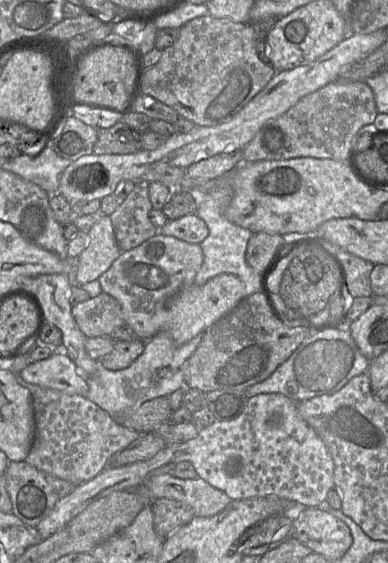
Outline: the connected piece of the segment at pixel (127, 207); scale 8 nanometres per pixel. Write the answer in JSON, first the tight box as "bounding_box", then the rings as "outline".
{"bounding_box":[110,180,159,252],"outline":[[[146,180],[135,182],[133,191],[110,215],[122,252],[139,246],[159,232],[149,218],[149,213],[153,209],[149,198],[150,182]]]}

